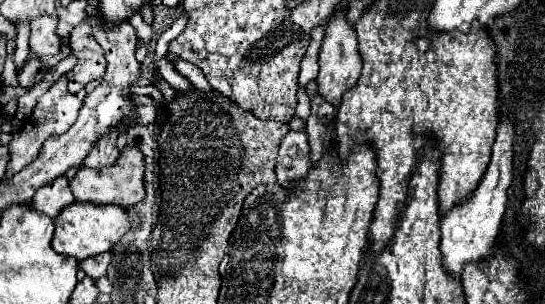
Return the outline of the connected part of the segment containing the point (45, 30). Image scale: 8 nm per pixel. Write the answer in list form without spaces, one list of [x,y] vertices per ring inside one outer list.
[[[39,16],[31,20],[31,38],[29,38],[29,48],[35,56],[47,56],[47,54],[57,54],[61,46],[61,38],[55,32],[57,28],[57,18],[53,16]]]

